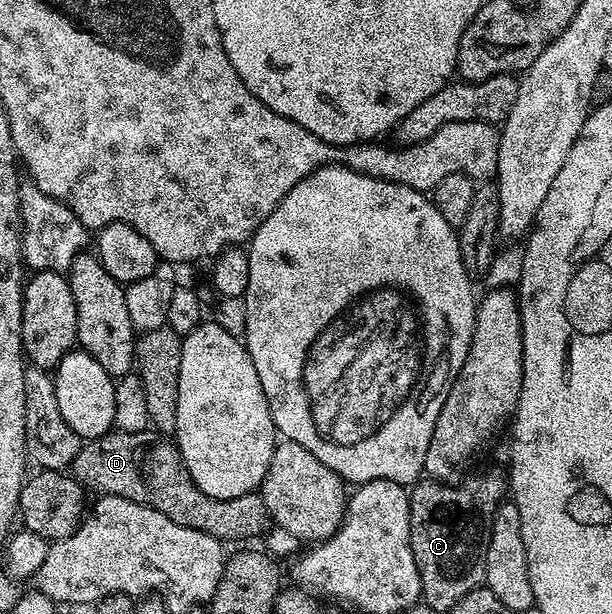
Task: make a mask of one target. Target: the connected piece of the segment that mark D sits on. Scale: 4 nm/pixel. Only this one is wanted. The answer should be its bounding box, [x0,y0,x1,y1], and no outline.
[72,428,271,543]

